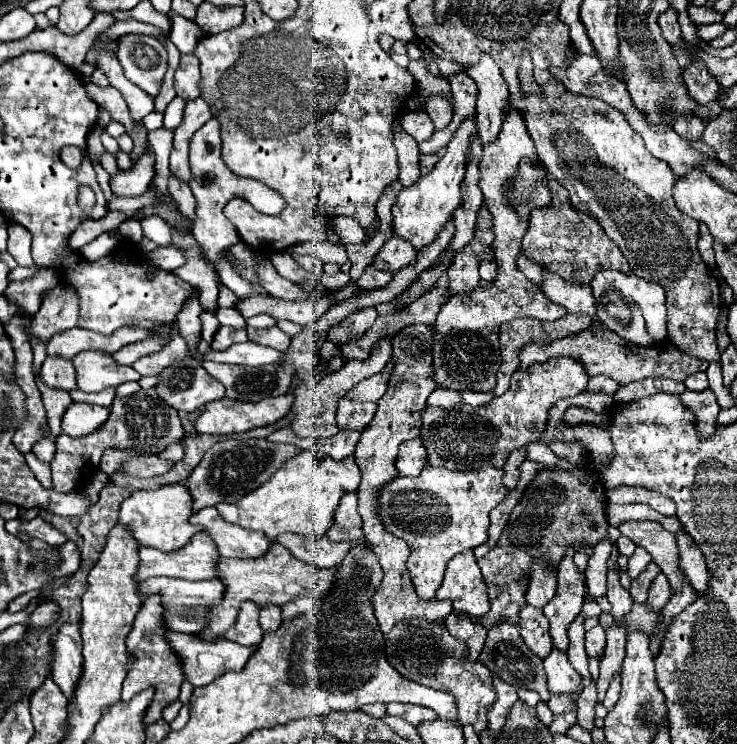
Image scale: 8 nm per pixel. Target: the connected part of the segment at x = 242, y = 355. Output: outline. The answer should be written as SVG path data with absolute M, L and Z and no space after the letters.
M254 342L234 344L224 352L210 350L204 358L224 364L244 364L244 366L266 366L266 364L278 364L282 360L282 352L270 350L266 346L258 346Z

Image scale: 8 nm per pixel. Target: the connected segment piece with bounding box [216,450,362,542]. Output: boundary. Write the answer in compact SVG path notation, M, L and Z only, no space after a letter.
M302 450L298 456L284 462L284 466L262 486L246 494L240 502L220 502L216 506L222 520L242 526L250 532L262 532L268 540L276 540L280 534L298 534L304 538L322 538L334 522L334 508L348 492L358 490L360 470L354 456L344 460L332 460L318 450Z

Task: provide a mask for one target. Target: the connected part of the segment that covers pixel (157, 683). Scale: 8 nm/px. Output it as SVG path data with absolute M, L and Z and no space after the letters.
M152 596L142 604L142 608L134 620L134 626L126 638L126 652L130 654L130 666L128 666L124 684L122 684L122 700L130 700L134 694L138 694L146 688L154 688L154 698L144 714L144 726L150 726L162 718L162 708L178 698L180 684L184 682L180 662L162 636L164 636L164 622L162 622L160 598Z

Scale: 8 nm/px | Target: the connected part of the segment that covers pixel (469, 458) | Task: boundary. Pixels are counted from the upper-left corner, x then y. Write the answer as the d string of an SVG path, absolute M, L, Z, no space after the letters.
M550 358L548 362L532 364L528 370L516 370L510 390L484 406L472 408L458 404L450 410L426 406L422 412L420 440L426 446L428 464L448 470L476 470L482 464L502 468L512 450L542 438L552 406L562 398L578 396L586 384L588 376L580 362L572 358Z

